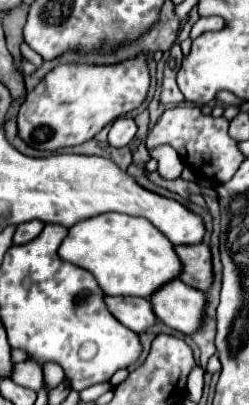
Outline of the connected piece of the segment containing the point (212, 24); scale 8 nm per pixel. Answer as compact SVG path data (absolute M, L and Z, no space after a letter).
M202 17L202 19L198 19L198 23L192 27L190 39L196 39L196 37L200 37L200 35L206 33L206 31L220 31L220 29L224 29L224 27L226 27L226 21L224 21L222 17Z

